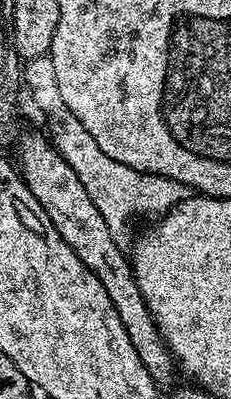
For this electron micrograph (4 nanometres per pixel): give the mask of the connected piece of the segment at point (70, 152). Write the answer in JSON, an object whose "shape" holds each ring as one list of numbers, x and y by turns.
{"shape":[[50,54,26,60,21,79,26,90,27,87,31,90,36,105,47,114,47,119,51,122,50,142,59,150,59,156,69,164,73,173,77,173,77,181,85,185,85,193,89,193,89,201,93,201,101,217,105,217,105,225,109,225,113,241,123,245,126,244,127,238,132,238,131,222,138,215,162,217,182,199,188,198,189,188,183,183,173,181,169,177,129,169,129,165,121,165,121,161,113,161,113,157,105,157,105,153,101,153,97,141,89,137,81,121,77,121,77,117,69,113,65,101,61,101,61,89,57,89,57,73,53,73]]}

